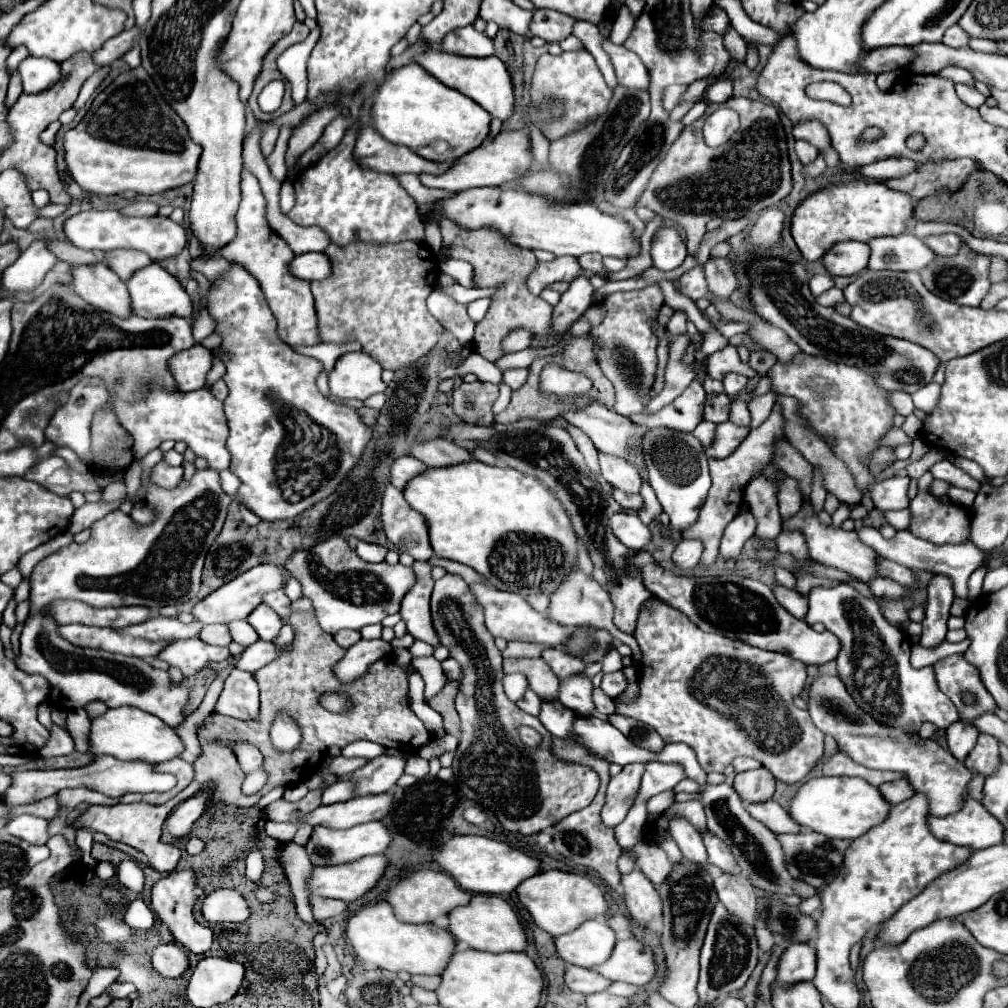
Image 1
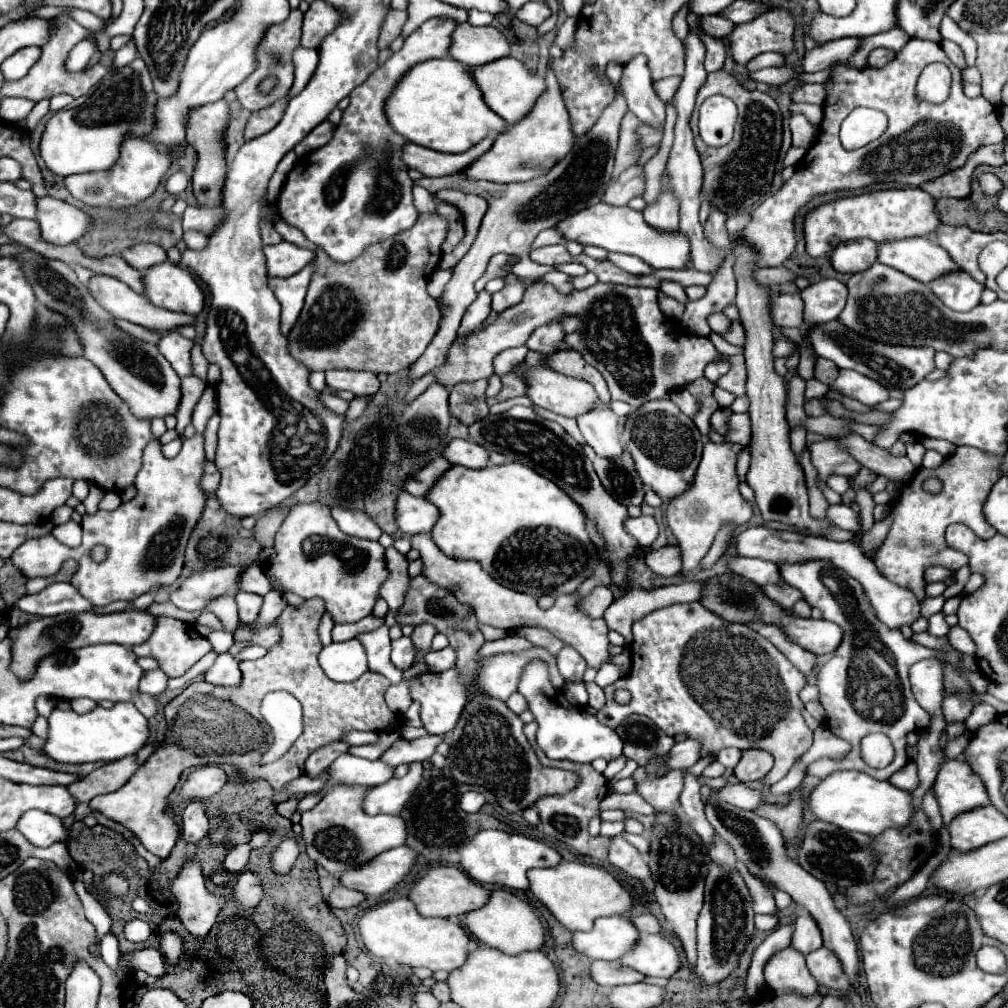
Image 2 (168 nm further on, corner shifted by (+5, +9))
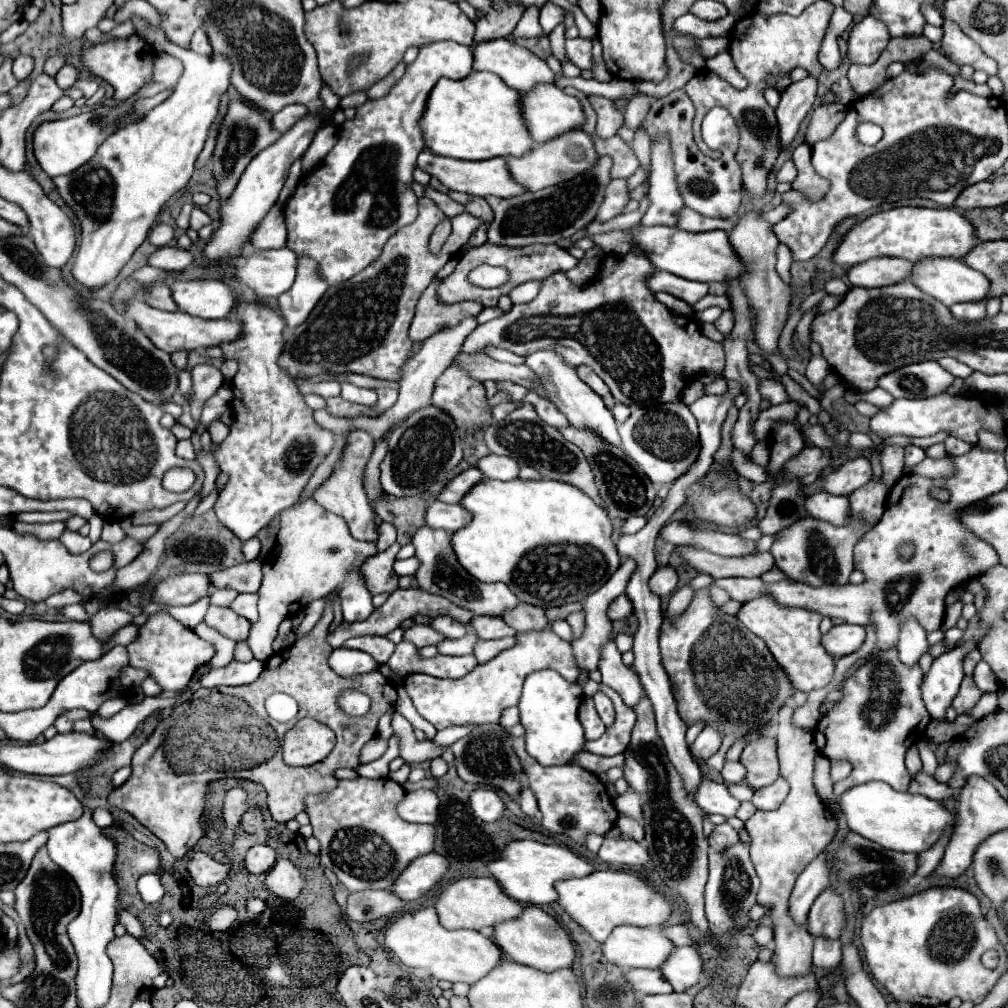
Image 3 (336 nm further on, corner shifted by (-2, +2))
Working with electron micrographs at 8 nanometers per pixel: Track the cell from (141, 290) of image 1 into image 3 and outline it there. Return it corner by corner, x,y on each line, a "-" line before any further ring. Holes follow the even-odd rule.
176,278
170,284
172,300
180,312
190,316
218,320
214,316
226,318
236,304
236,292
220,280
198,278
198,280
180,280

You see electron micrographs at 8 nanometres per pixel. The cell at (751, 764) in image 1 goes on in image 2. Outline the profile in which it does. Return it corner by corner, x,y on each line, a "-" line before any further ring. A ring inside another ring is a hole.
721,749
721,753
717,755
717,761
727,769
733,769
739,759
741,759
741,751
739,749

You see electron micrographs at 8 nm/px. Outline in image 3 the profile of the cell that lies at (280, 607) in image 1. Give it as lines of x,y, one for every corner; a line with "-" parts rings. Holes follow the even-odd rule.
260,560
238,564
236,568
228,568
224,572
216,572
210,576
214,588
232,588
236,592
258,592
262,582
262,564

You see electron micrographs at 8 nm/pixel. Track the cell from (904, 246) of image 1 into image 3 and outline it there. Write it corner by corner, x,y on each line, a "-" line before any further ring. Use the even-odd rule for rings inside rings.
922,258
914,262
912,284
918,286
922,292
930,294
932,298
940,300
946,306
952,306
956,302
972,302
972,300
984,300
988,292
988,280
982,276
982,272
972,270
960,260
954,258

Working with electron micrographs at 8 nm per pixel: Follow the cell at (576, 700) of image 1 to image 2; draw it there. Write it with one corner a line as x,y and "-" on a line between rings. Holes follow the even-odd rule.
563,645
561,653
557,653
557,667
565,681
583,681
587,663
581,653
577,653
571,645

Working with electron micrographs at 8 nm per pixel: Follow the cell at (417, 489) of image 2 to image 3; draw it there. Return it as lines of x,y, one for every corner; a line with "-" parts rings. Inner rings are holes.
468,468
464,472
460,472
458,476
454,476
438,494
440,502
446,504
458,504
460,498
476,484
482,480
482,472
478,468

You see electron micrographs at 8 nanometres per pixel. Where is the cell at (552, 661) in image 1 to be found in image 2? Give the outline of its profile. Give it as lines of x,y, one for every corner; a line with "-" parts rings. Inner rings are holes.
521,627
521,629
515,629
515,633
519,633
521,637
529,639
533,645
539,645
539,647
545,647
549,649
553,655
559,653
559,649
563,647
563,641
553,637
553,633
541,629
541,627

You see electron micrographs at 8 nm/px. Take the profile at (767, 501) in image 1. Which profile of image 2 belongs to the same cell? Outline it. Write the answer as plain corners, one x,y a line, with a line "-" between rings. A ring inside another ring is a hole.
745,447
745,449
739,453
739,457
737,457
737,475
739,475
741,481
745,481
745,475
747,475
747,471
749,471
749,461
751,461
749,449

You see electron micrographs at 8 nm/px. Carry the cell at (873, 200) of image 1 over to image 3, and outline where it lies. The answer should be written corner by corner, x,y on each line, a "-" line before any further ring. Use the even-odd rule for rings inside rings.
898,206
886,212
876,212
866,220
854,224
836,246
832,260
844,268
852,264
876,258
876,256
896,256
910,262
928,256
950,256
962,258
974,246
972,224
952,208
914,208

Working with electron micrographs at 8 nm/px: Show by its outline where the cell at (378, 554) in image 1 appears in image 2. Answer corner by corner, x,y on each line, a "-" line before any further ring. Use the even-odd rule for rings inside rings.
331,507
331,515
333,519
337,521
339,529
347,535
353,535
353,537
361,537
361,539
373,539
377,541
381,537
381,529
379,525
367,517
365,513
361,511
351,511
351,509
337,509
337,507

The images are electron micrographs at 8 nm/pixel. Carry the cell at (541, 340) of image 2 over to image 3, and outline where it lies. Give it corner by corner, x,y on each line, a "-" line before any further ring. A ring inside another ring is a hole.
540,350
536,354
530,354
526,358
526,364
536,372
536,376
540,378
540,382
544,384
544,388
548,392
548,398
558,406
558,410
570,420
570,424
574,428
594,432
604,442
620,446
618,424
616,424
612,412
606,408
604,400
576,376
576,370
572,366
568,366
560,354
556,354
554,350

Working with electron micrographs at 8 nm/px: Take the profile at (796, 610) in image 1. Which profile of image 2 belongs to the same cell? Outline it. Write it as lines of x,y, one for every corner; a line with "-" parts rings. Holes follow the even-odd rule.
731,557
727,559
727,567
753,581
753,583
759,583
759,585
765,585
765,583
779,583
781,581
781,575
779,575
779,569
775,563
771,561
765,561
765,559
757,559
757,557

